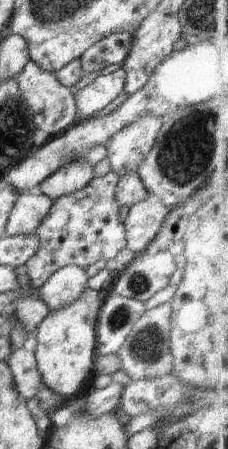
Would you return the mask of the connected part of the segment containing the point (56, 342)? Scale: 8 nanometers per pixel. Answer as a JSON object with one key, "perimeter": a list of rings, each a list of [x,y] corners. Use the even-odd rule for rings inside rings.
{"perimeter":[[[88,287],[72,305],[58,311],[49,311],[37,327],[35,358],[38,371],[46,387],[66,401],[82,393],[80,389],[93,369],[93,362],[97,356],[97,317],[101,305],[98,292]]]}

